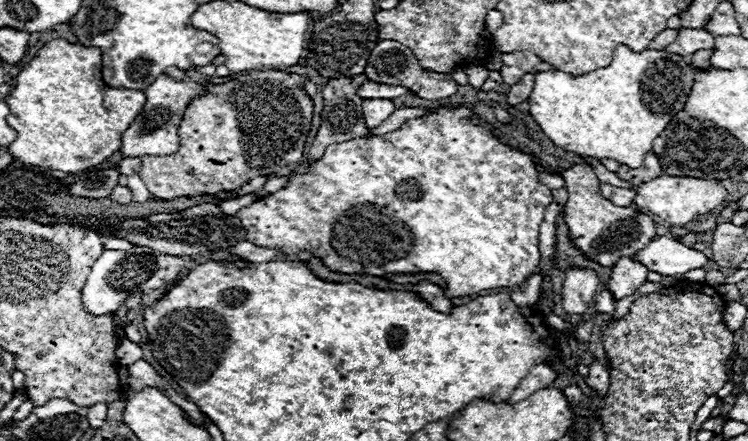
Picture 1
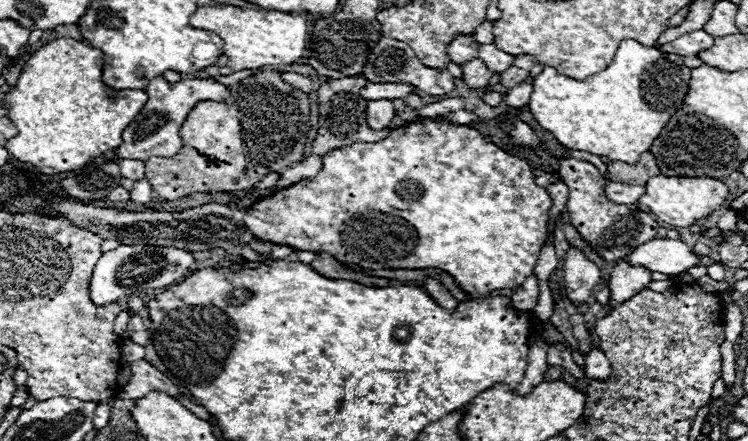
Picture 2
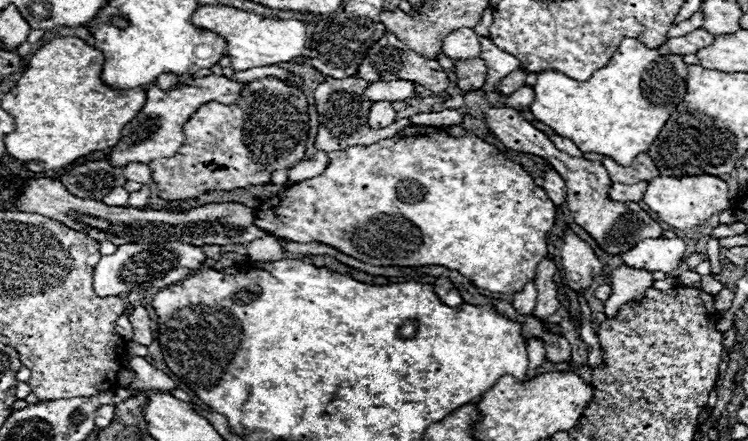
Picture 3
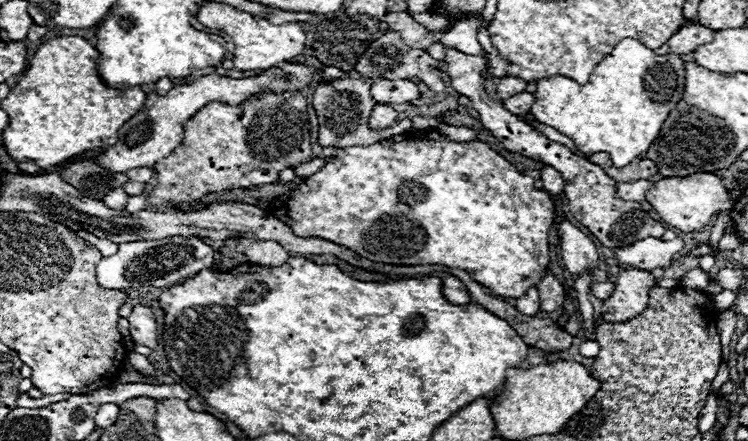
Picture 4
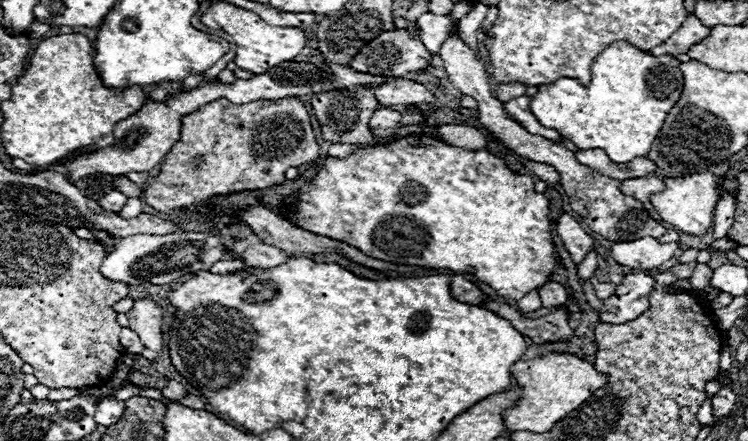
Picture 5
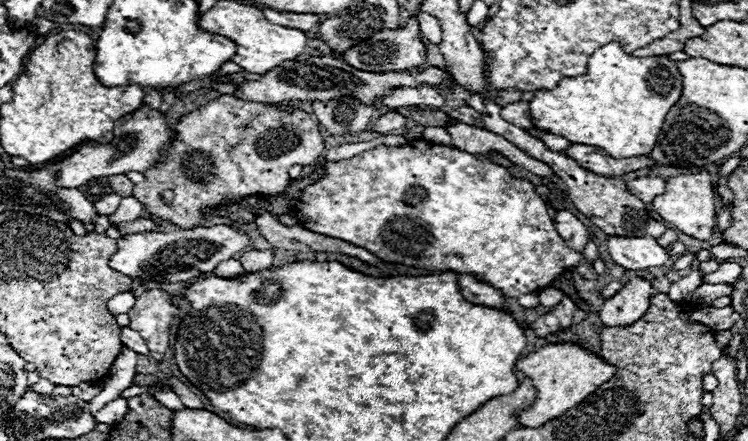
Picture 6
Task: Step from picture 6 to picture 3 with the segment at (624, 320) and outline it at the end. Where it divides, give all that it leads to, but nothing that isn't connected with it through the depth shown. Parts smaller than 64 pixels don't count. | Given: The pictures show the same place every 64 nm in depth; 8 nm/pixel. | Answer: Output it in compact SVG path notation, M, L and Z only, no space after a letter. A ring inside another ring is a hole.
M620 266L612 272L612 294L604 302L604 314L614 318L622 304L644 300L644 290L652 288L654 278L648 270L632 270L630 266Z

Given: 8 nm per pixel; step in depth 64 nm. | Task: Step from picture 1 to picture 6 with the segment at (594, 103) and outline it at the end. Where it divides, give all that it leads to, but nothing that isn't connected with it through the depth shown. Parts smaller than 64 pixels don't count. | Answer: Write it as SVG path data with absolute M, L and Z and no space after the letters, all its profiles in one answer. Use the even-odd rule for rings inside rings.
M610 42L598 48L590 56L586 74L564 78L554 90L534 92L534 100L530 102L530 114L532 114L532 122L536 128L546 130L554 136L562 136L570 142L580 142L580 144L602 148L612 158L648 156L656 144L656 138L662 130L668 110L680 100L680 92L682 92L682 76L678 72L676 62L666 60L666 58L656 58L656 56L634 58L622 52L618 42Z

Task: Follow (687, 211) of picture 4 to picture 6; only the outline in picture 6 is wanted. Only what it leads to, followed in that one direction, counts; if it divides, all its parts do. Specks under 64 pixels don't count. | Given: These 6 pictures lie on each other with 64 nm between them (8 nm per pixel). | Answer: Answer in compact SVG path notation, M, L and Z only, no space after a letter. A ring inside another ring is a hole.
M686 174L666 180L664 194L654 198L654 210L670 224L674 224L684 234L706 242L714 234L716 226L716 206L714 206L714 188L710 174Z

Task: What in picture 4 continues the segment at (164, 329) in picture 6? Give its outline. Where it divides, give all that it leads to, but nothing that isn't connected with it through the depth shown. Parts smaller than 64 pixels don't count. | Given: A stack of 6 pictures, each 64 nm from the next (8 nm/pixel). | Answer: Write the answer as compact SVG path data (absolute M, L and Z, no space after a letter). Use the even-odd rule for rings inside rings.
M138 304L134 306L132 314L128 316L130 324L130 334L134 336L134 340L142 346L148 348L156 348L158 346L158 326L156 326L156 316L152 312L152 308Z

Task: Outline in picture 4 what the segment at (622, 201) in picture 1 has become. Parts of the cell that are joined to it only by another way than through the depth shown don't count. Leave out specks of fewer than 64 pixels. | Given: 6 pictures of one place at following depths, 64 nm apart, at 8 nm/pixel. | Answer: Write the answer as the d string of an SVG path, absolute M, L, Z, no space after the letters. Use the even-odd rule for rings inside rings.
M636 180L636 182L622 182L618 184L618 196L624 200L644 202L646 192L654 188L654 180Z

